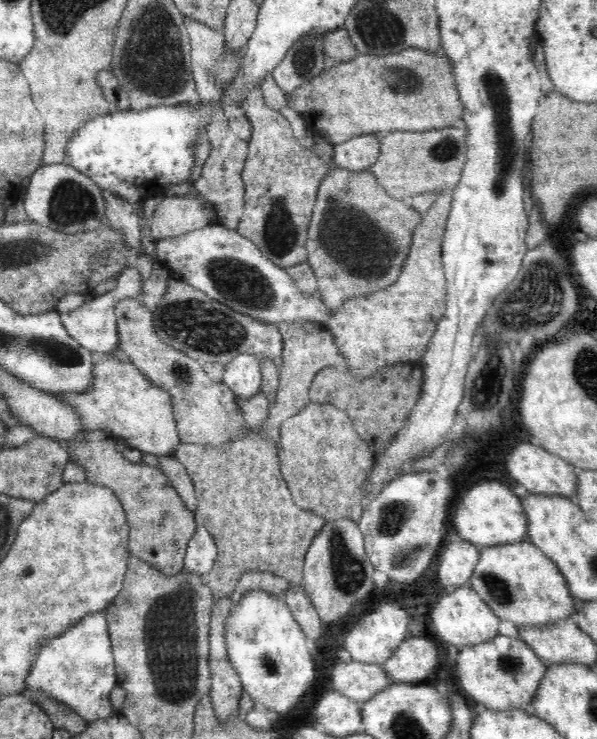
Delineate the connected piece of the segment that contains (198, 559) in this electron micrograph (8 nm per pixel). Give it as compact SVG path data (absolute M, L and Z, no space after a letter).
M201 521L198 522L194 536L188 542L184 570L200 577L207 576L218 557L217 544Z

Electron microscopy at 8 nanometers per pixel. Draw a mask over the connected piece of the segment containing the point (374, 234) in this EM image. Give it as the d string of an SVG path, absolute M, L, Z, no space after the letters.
M315 143L314 149L310 150L320 157L320 161L328 163L328 172L320 182L316 207L308 228L307 261L314 269L320 299L332 311L342 308L342 304L354 296L368 296L372 292L388 288L398 280L412 246L415 228L424 214L412 209L409 201L396 200L390 196L370 170L350 172L345 168L338 168L333 161L334 144Z

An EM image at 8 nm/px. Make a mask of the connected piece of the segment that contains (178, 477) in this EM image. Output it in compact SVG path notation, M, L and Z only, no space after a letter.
M158 456L161 465L160 470L170 479L174 490L185 502L186 508L197 516L197 500L194 492L194 483L186 470L186 467L173 456Z

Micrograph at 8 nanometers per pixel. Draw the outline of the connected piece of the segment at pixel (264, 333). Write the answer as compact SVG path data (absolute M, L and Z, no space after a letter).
M168 278L166 294L164 294L162 302L154 308L152 320L158 337L165 344L201 363L219 362L226 365L238 354L253 354L260 359L262 356L276 358L276 356L281 356L283 352L282 335L280 335L276 324L264 324L259 320L254 320L252 316L246 316L245 313L236 312L229 306L210 298L205 292L196 290L186 281L176 278Z

